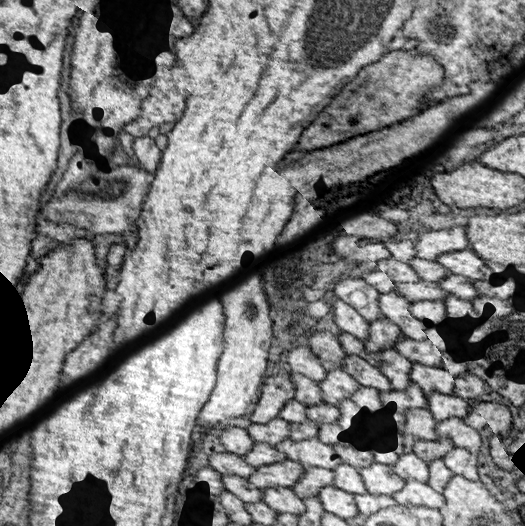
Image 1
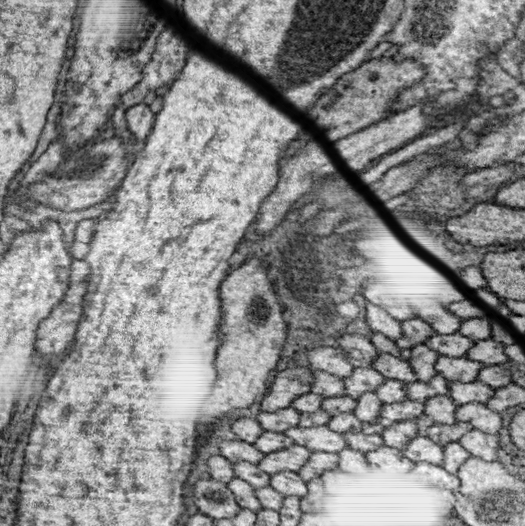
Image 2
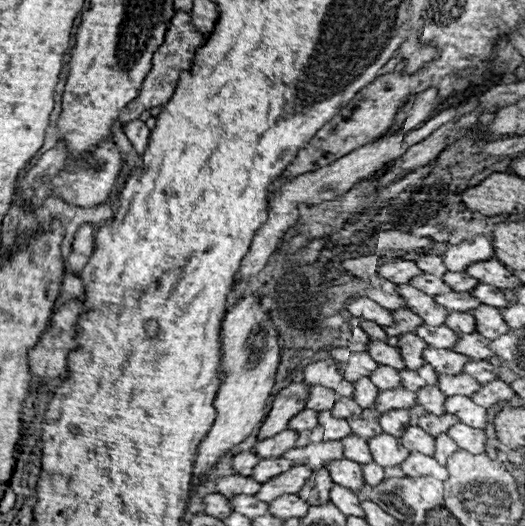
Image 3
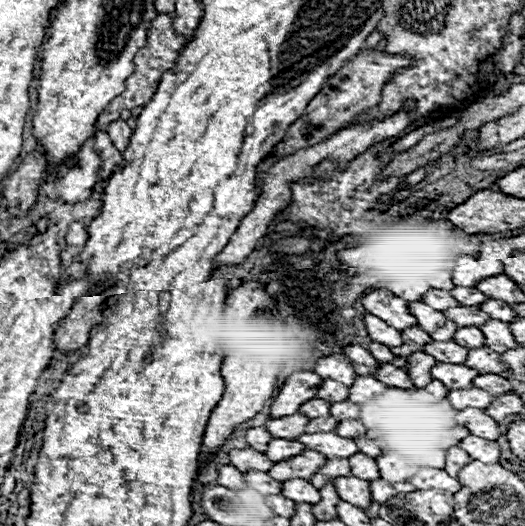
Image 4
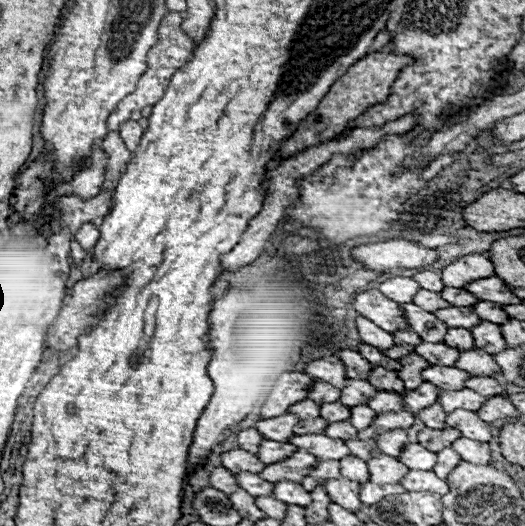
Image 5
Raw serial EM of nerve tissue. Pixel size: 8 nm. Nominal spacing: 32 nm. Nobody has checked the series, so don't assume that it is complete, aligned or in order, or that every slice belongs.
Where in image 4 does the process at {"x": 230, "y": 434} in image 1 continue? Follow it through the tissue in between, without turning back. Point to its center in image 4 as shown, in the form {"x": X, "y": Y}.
{"x": 257, "y": 439}

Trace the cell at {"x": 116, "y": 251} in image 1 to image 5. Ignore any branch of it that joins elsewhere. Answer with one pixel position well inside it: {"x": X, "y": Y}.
{"x": 88, "y": 235}

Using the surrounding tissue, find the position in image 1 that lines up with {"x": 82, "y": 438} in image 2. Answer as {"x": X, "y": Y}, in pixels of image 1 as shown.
{"x": 84, "y": 431}

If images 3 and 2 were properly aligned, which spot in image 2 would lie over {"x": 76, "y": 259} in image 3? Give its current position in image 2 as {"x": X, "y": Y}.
{"x": 79, "y": 249}

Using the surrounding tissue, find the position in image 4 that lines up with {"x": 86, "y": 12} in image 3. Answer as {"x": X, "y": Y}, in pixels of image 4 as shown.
{"x": 62, "y": 8}

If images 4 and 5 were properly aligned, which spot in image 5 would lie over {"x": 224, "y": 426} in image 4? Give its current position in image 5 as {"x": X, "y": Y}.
{"x": 213, "y": 428}

